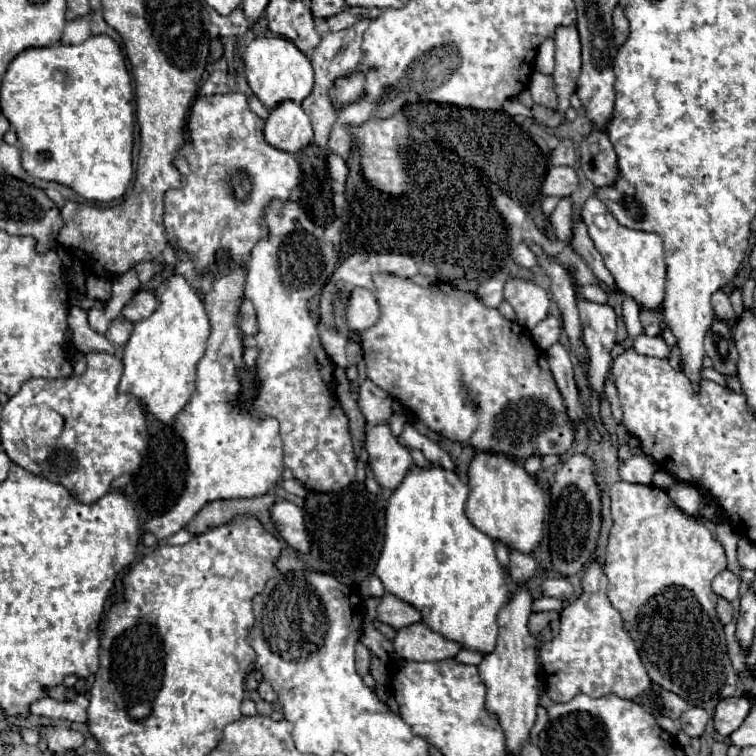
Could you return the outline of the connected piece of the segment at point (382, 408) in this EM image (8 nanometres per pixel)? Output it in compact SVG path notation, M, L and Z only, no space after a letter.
M366 379L360 385L358 391L358 405L360 411L366 419L366 423L372 425L388 425L390 417L392 417L392 409L390 409L390 395L384 393L378 385L374 385L370 379Z

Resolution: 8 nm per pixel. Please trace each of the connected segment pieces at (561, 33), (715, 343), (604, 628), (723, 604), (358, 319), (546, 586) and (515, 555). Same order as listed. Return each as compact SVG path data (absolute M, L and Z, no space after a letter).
M558 27L554 35L556 43L556 67L554 87L558 95L558 111L570 107L570 95L576 91L576 77L580 75L580 39L576 27Z
M714 321L708 329L706 341L704 341L706 355L712 359L714 369L722 377L734 377L736 375L736 361L738 351L732 339L732 331L724 321Z
M600 559L588 561L582 587L582 597L562 609L560 633L540 649L540 661L548 671L548 697L562 703L570 701L578 693L586 693L590 697L604 697L612 693L624 699L642 695L650 687L650 677L640 661L634 641L624 631L620 613L606 597L608 577Z
M718 597L716 613L718 613L718 617L720 617L720 621L722 621L724 625L732 621L732 605L730 605L726 599L722 599L722 597Z
M352 289L348 297L348 305L344 309L344 321L350 331L364 331L378 321L380 309L378 303L368 289Z
M556 577L556 579L546 579L546 581L542 583L542 593L544 593L546 597L556 597L556 599L566 601L566 599L570 599L570 597L574 595L574 589L572 589L572 585L568 583L568 579Z
M510 549L510 565L508 565L508 575L516 583L526 583L536 569L536 561L532 553L520 553L516 549Z

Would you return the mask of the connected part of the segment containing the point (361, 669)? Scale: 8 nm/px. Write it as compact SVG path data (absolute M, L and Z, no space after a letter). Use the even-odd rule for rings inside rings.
M358 643L356 645L356 671L364 677L368 671L370 671L370 651L362 645L362 643Z

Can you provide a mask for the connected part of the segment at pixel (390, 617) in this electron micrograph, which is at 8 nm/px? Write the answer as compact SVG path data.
M384 593L380 597L376 613L378 613L378 621L382 621L394 629L402 629L402 627L408 627L408 625L420 621L420 613L412 605L400 601L398 597L394 597L390 593Z

